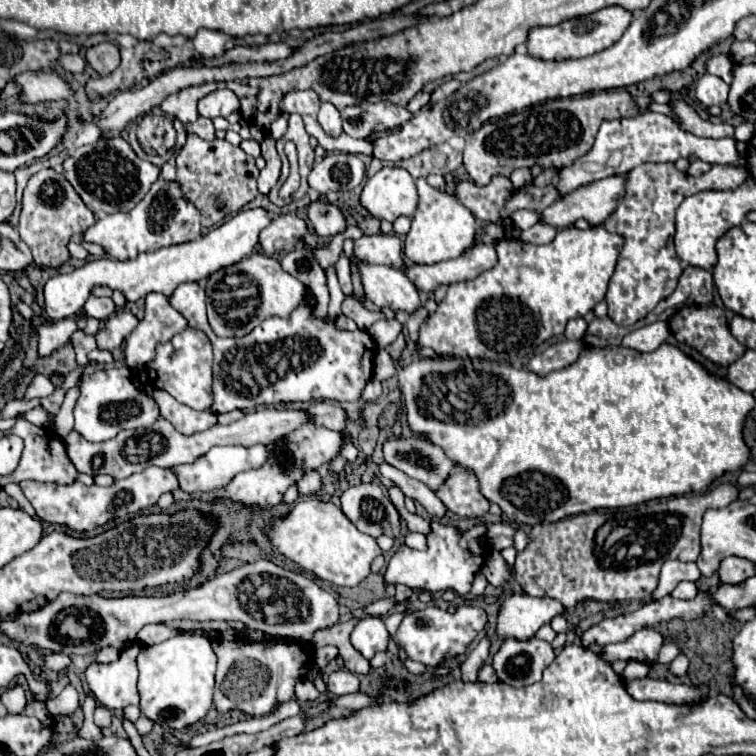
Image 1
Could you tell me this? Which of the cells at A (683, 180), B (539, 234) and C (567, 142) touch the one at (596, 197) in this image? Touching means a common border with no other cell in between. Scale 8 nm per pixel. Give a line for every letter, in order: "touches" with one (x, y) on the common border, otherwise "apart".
A: touches (619, 202)
B: touches (549, 224)
C: apart

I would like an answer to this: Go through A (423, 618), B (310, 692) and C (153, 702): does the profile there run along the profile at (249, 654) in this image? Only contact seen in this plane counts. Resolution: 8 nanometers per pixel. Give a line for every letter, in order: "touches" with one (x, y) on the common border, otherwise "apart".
A: apart
B: touches (294, 686)
C: touches (216, 664)

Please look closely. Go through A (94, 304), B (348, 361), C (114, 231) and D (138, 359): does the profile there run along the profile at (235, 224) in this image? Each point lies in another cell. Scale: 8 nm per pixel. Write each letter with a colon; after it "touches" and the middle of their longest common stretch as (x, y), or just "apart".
A: touches (85, 302)
B: touches (182, 283)
C: touches (153, 250)
D: touches (154, 291)

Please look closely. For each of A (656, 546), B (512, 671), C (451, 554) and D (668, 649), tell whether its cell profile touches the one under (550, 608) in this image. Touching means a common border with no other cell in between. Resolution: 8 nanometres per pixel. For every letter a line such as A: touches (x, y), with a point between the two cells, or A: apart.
A: touches (546, 597)
B: touches (518, 639)
C: apart
D: apart

